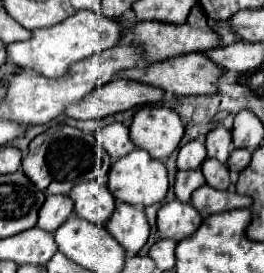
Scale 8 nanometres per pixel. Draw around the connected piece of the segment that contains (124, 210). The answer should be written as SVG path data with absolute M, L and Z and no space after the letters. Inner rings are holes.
M117 203L117 211L113 211L105 229L113 239L117 239L127 255L135 255L149 237L149 223L145 219L145 213L127 203Z

